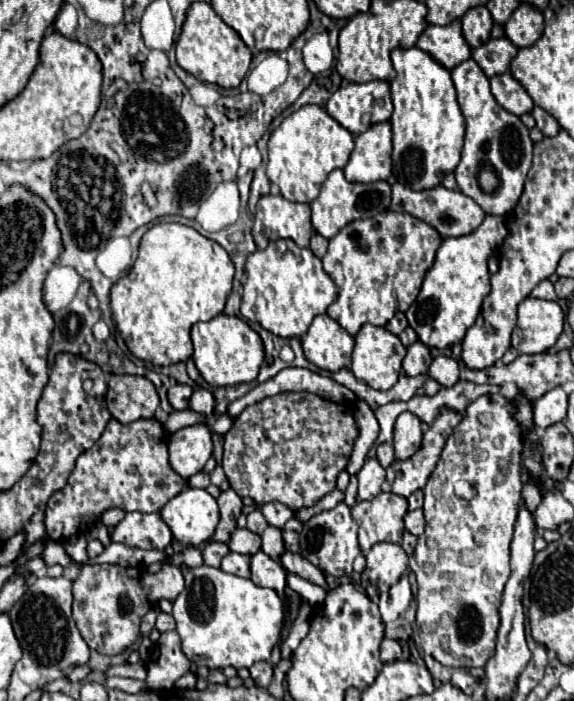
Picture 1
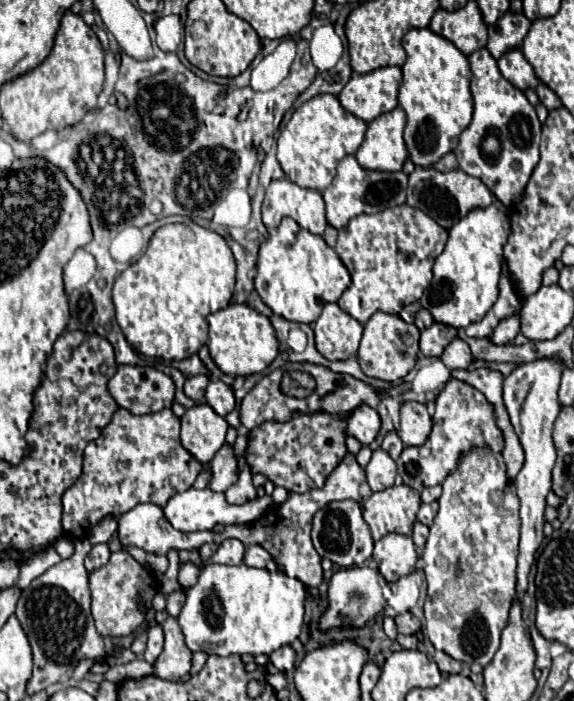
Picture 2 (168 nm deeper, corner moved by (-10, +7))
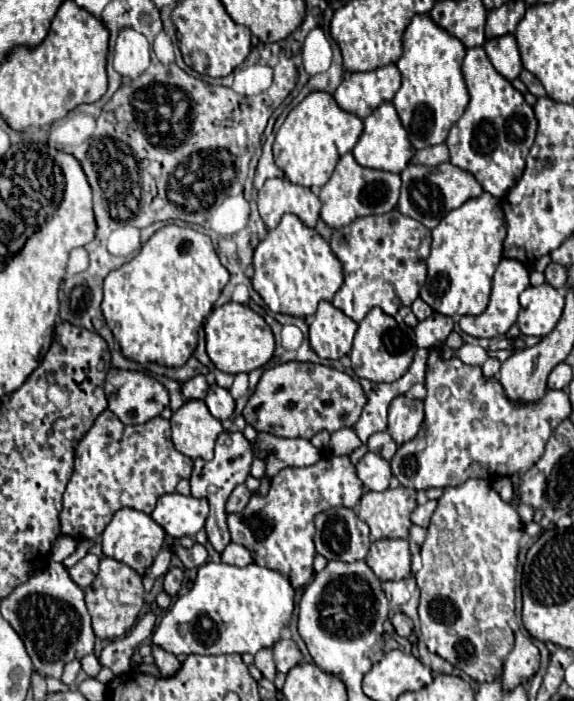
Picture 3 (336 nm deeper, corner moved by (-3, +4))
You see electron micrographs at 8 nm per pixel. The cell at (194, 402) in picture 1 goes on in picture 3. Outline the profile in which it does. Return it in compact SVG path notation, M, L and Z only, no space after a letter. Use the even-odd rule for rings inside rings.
M210 385L204 401L206 401L210 413L220 421L226 421L234 413L234 399L228 389L222 389L218 385Z

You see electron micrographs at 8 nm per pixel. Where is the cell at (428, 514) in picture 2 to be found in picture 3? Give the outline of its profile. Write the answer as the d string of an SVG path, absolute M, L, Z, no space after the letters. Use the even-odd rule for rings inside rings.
M426 503L422 507L416 507L412 513L412 523L420 525L420 527L428 527L430 517L432 517L432 509L434 509L434 503Z

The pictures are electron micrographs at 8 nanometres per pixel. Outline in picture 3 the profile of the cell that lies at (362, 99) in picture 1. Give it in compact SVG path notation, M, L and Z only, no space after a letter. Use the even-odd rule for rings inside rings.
M386 65L366 73L346 73L344 83L334 93L336 103L364 119L384 101L392 101L394 93L400 89L400 71L396 65Z

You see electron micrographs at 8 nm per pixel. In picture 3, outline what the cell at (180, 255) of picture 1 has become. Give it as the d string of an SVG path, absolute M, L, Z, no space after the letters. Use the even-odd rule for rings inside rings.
M166 225L158 229L140 249L140 253L124 263L120 269L112 271L104 279L104 301L102 313L106 325L118 339L122 355L136 363L158 363L166 367L182 367L198 345L198 331L204 319L210 315L214 303L218 301L222 289L228 283L228 269L222 265L218 251L210 237L178 225Z

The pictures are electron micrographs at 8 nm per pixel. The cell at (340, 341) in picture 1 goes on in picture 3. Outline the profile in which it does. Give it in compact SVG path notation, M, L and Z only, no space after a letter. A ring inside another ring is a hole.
M322 301L310 321L310 345L320 359L340 359L350 353L358 325L332 303Z

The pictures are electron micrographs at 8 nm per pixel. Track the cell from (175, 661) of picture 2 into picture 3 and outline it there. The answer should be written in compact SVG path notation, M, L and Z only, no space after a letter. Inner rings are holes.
M152 645L152 657L154 657L154 663L158 665L158 669L164 677L172 677L180 669L180 661L176 659L176 655L164 651L158 645Z

